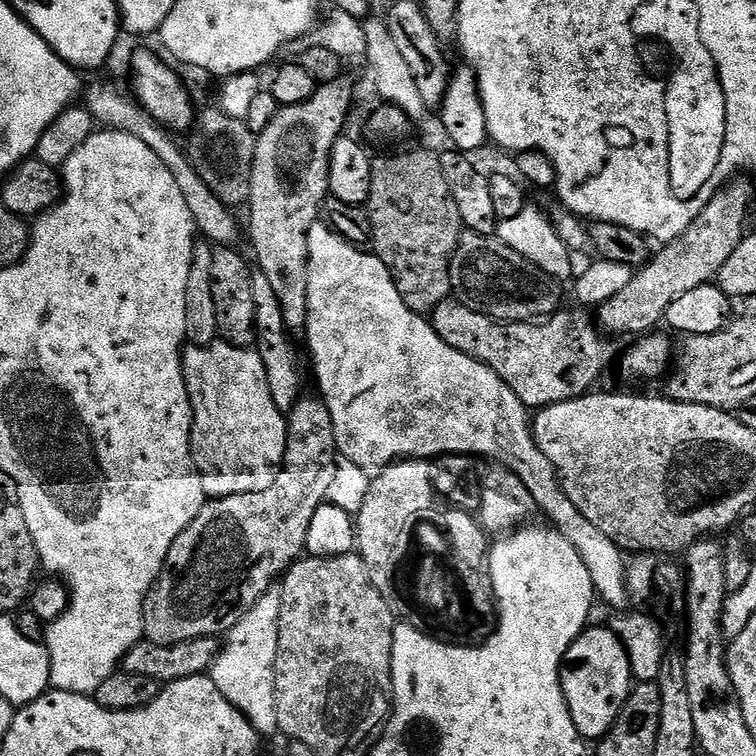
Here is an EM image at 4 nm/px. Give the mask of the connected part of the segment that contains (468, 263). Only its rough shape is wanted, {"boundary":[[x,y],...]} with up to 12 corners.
{"boundary":[[463,231],[452,296],[510,324],[561,311],[561,281]]}

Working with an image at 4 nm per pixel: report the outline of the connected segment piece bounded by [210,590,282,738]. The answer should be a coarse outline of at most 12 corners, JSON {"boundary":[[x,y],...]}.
{"boundary":[[269,590],[227,633],[214,686],[261,737],[277,735],[282,598]]}

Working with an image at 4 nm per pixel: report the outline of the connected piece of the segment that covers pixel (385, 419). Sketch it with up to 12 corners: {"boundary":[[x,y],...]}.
{"boundary":[[308,235],[308,348],[369,478],[467,454],[522,478],[627,609],[625,553],[566,498],[529,408],[409,310],[386,265]]}

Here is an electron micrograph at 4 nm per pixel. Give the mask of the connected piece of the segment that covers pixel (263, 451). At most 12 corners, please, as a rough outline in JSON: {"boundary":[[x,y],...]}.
{"boundary":[[183,354],[205,497],[270,490],[288,422],[264,356]]}

